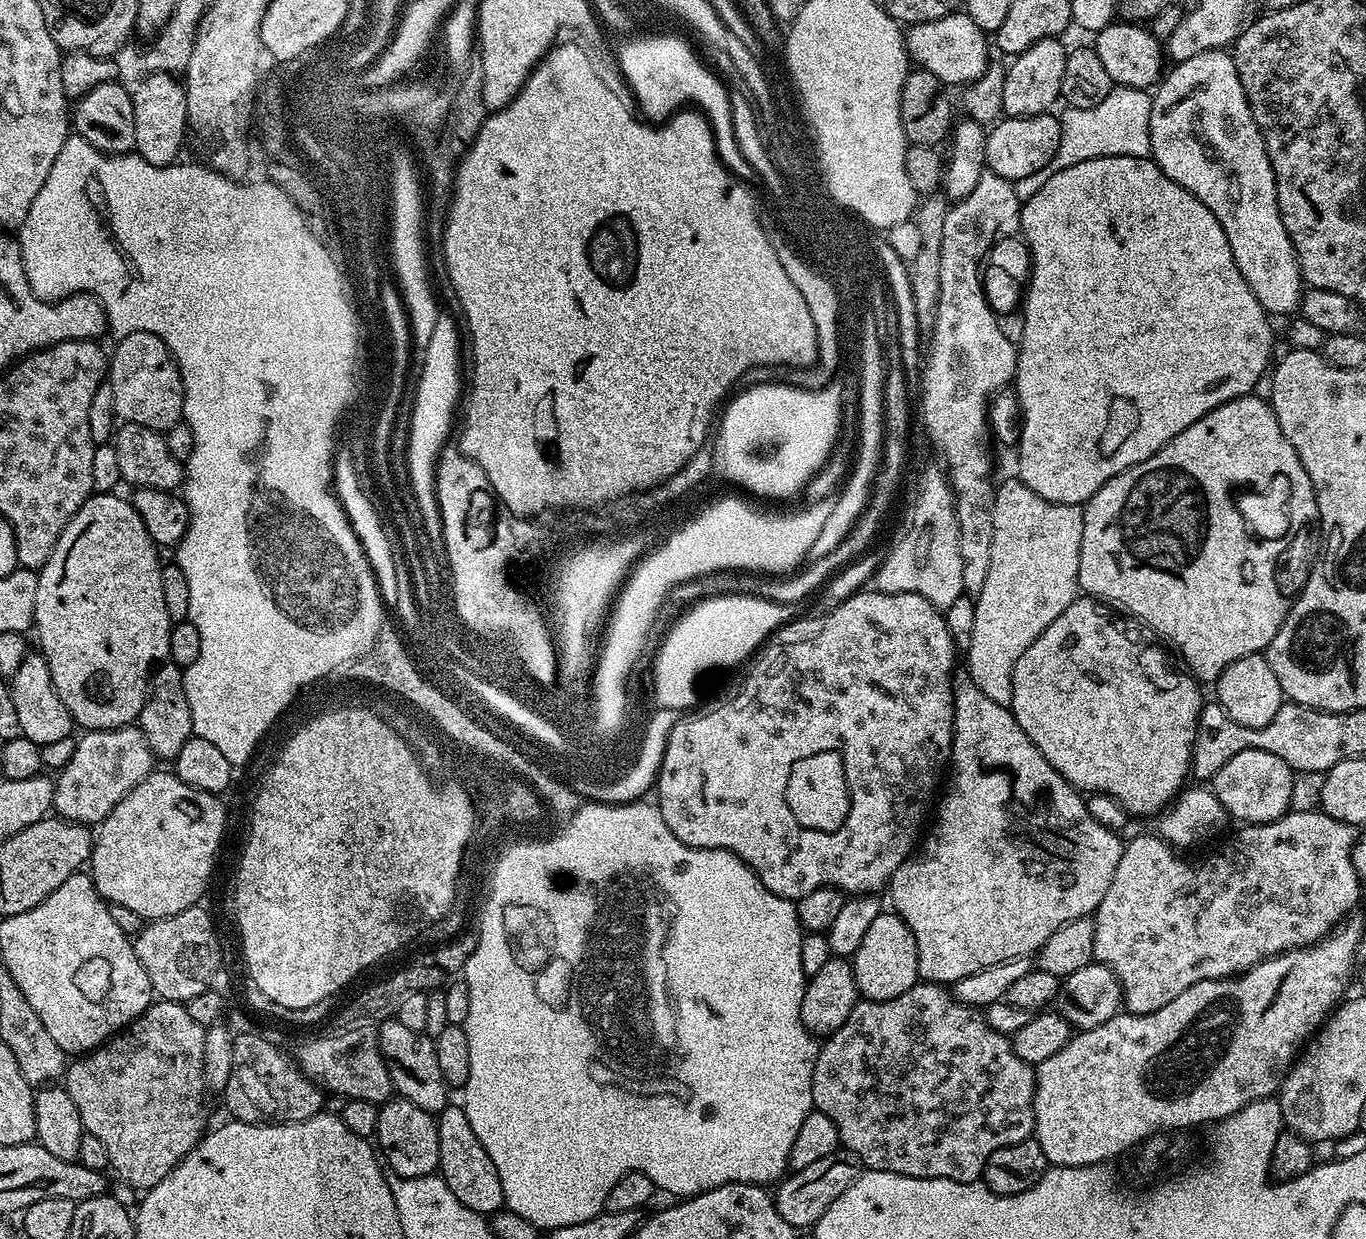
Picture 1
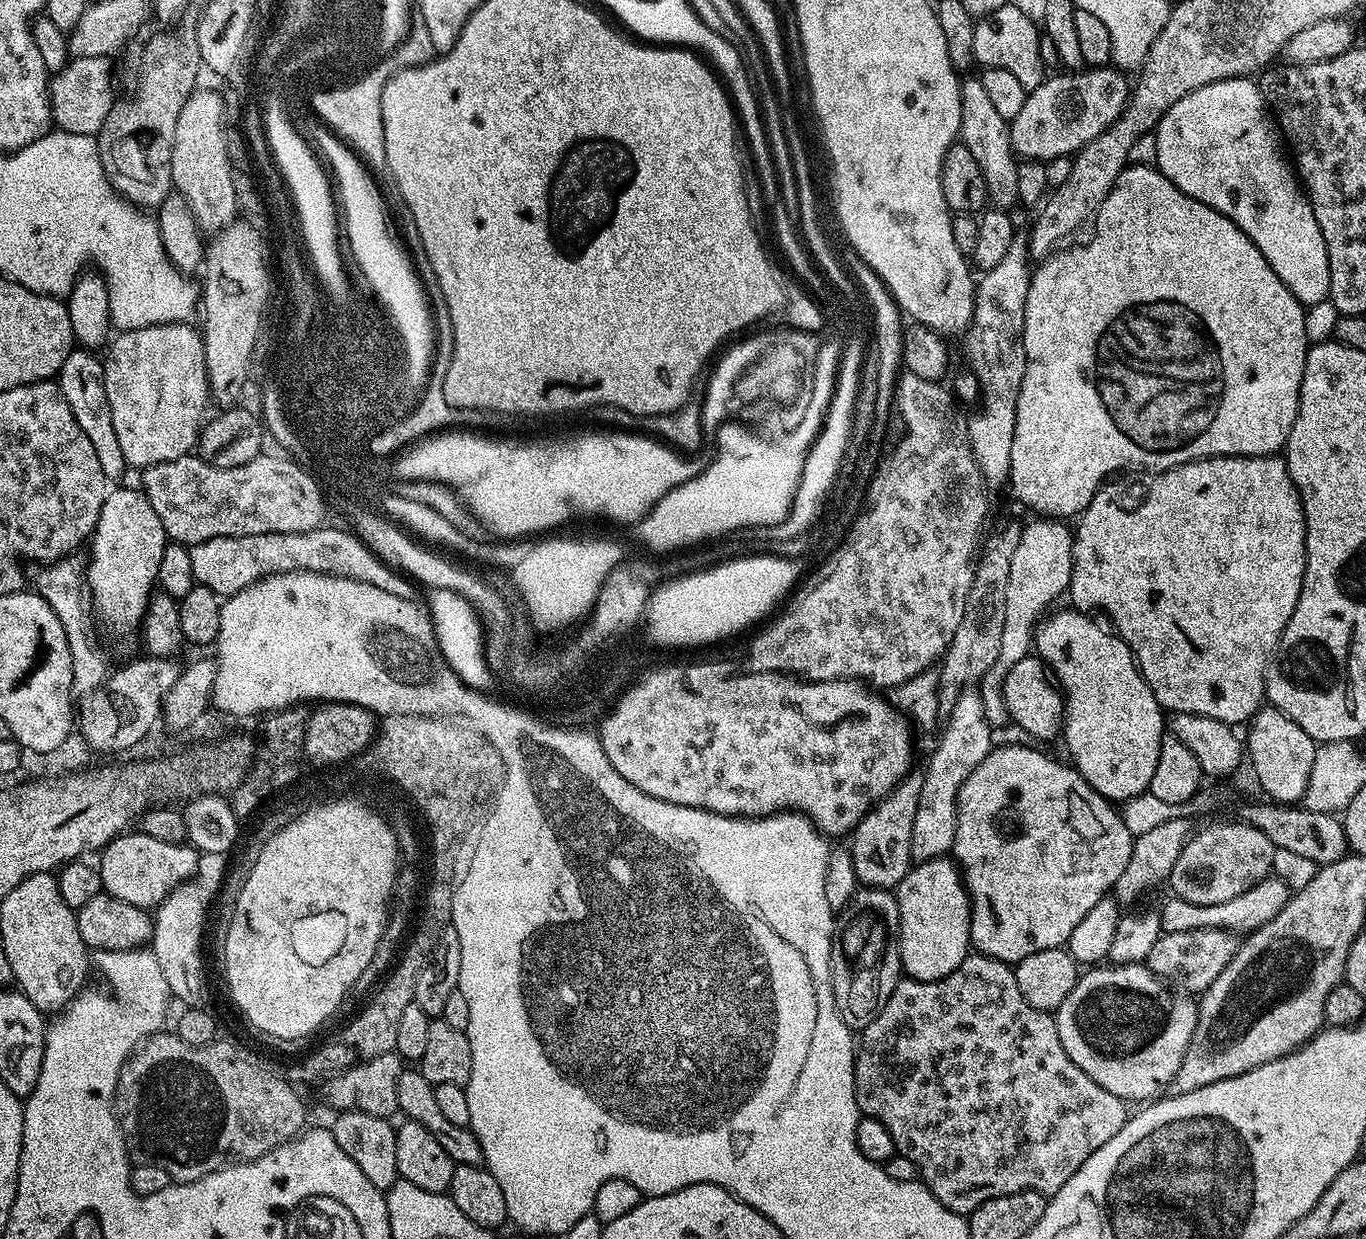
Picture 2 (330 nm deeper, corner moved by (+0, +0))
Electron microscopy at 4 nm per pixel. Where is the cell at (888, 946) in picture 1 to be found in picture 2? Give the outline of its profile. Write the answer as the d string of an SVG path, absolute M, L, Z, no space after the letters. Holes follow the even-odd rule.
M935 856L932 860L913 863L906 878L902 878L902 882L896 885L894 895L900 915L900 966L903 975L913 980L941 980L946 978L946 974L958 970L958 966L962 966L972 948L970 938L972 903L968 901L964 877L960 875L955 859Z

